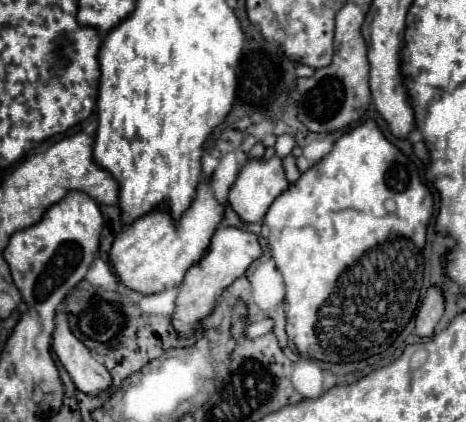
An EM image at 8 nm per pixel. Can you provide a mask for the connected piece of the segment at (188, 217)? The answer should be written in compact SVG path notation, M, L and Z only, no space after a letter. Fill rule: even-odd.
M202 182L192 206L180 216L180 220L172 220L168 212L154 210L126 226L116 236L108 254L110 264L118 276L118 284L144 296L180 286L186 270L206 252L210 236L218 228L222 214L224 208L212 196L210 182Z

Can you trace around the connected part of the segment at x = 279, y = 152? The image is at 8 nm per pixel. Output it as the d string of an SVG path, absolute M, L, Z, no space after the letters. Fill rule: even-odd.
M280 136L278 140L276 140L276 146L274 146L274 150L276 150L276 156L278 158L284 158L284 156L288 156L290 152L292 152L292 148L294 148L294 138L292 136Z

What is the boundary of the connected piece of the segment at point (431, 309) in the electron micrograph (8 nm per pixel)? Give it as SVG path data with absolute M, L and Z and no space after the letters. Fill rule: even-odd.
M430 288L426 298L422 300L422 306L416 314L416 334L420 338L428 338L434 334L434 328L444 312L444 298L438 288Z

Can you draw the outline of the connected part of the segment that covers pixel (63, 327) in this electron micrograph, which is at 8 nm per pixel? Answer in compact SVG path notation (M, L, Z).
M66 312L56 314L56 330L52 334L52 350L70 374L80 392L100 394L112 384L104 364L90 354L90 350L74 336Z

